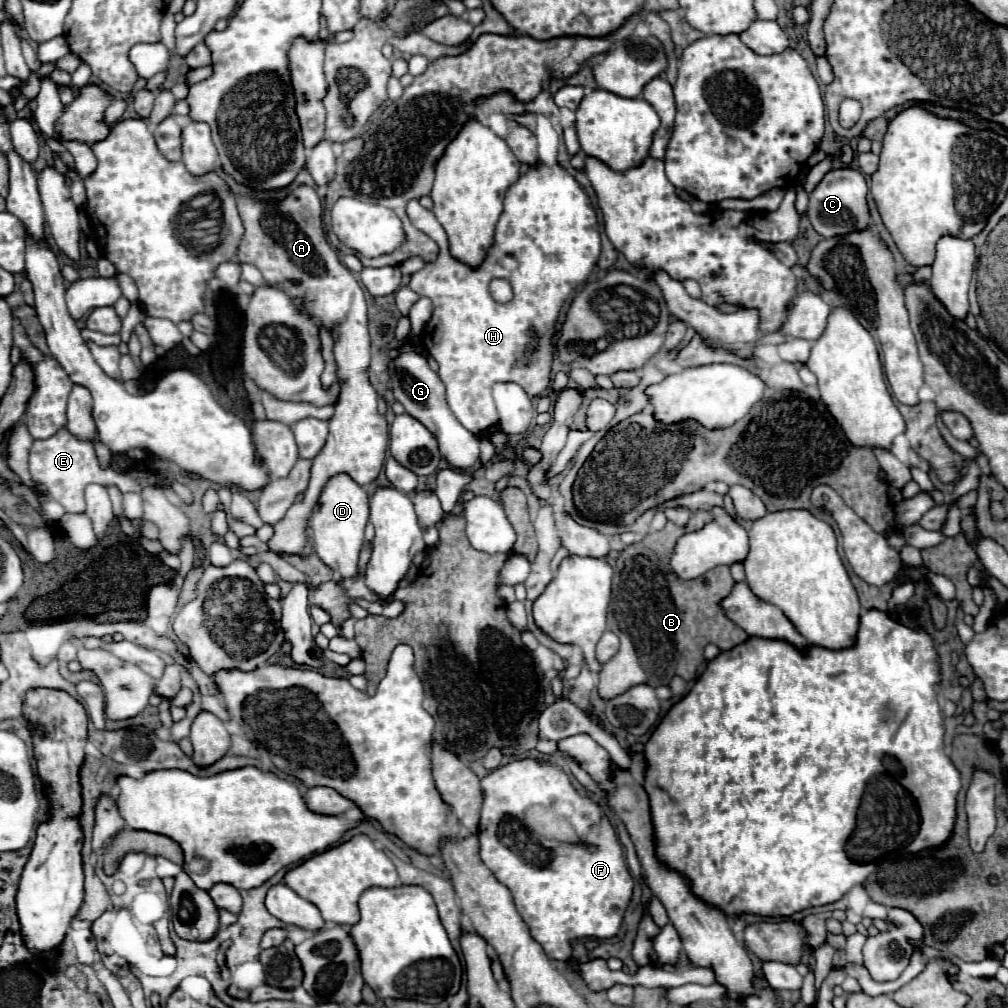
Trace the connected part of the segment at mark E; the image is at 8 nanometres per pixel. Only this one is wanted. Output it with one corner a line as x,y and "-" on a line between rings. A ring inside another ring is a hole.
64,427
48,439
34,441
32,451
30,451
30,475
32,475
32,481
38,485
44,485
48,497
58,501
68,513
84,513
86,511
84,489
90,483
116,485
122,493
126,493
126,491
140,493
142,491
140,479
134,473
126,475
126,473
116,473
114,469
102,469
96,459
96,453
94,453
94,443
76,439

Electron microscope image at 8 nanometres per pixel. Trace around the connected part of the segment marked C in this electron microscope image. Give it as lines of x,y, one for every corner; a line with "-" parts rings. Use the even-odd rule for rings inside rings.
848,167
828,171
822,177
822,181
814,187
814,191
810,193
810,201
808,201
808,209
806,209
810,225
822,237
846,235
846,233
870,227
870,213
868,213
866,193
868,193
866,179
860,171
854,171
854,169
848,169

